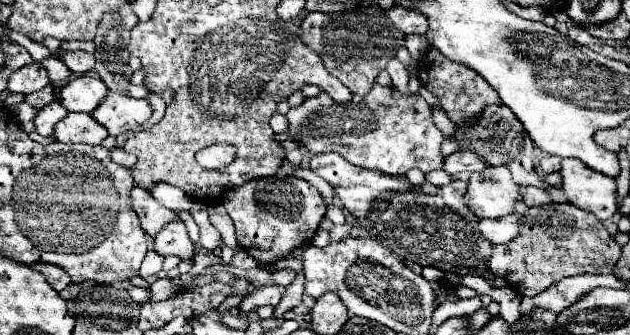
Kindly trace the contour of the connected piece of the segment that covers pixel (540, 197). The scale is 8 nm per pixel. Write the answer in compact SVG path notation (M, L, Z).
M532 185L520 187L520 195L522 195L522 201L524 201L528 207L530 207L530 205L538 205L538 203L550 203L550 201L552 201L546 191L536 189L536 187L532 187Z

